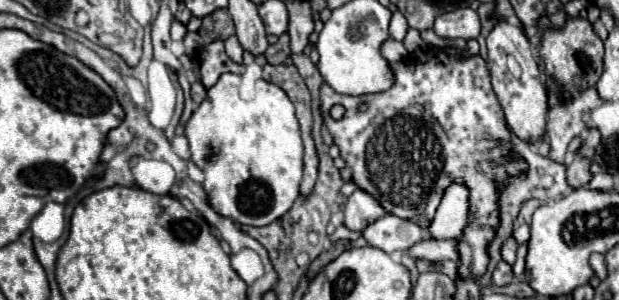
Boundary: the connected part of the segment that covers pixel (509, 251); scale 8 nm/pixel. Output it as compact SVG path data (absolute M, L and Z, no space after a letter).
M509 241L505 243L501 249L501 256L505 262L508 262L511 266L516 261L517 244L515 241Z

